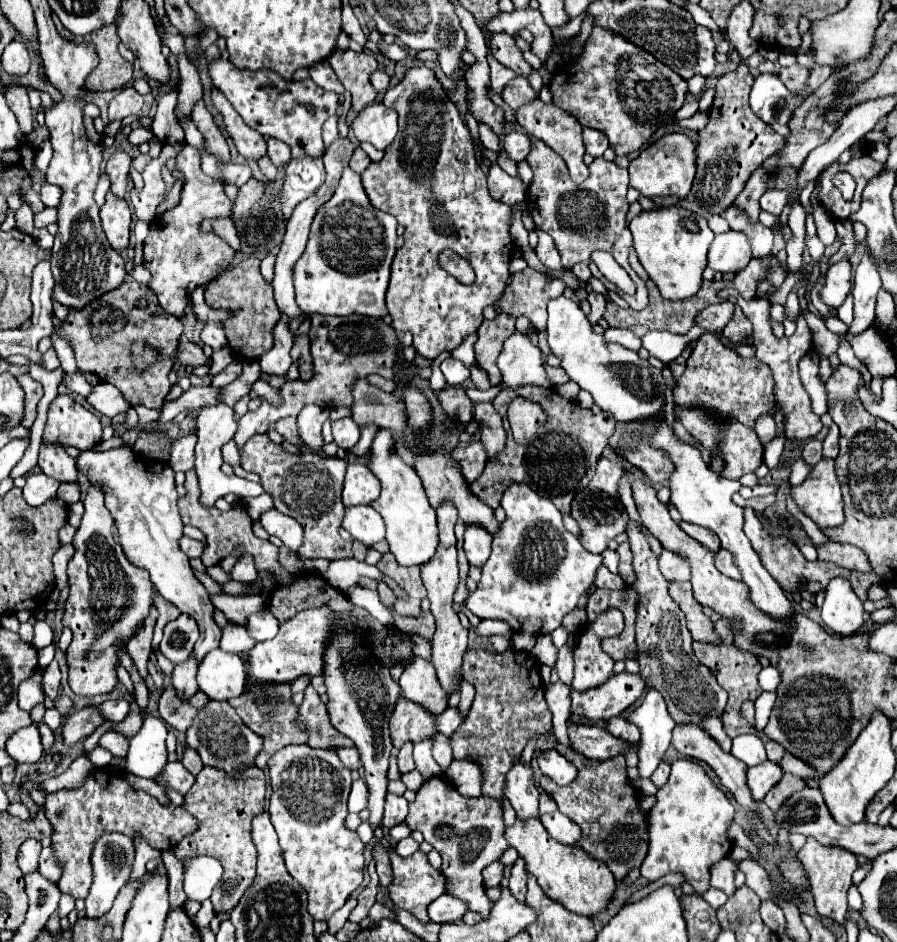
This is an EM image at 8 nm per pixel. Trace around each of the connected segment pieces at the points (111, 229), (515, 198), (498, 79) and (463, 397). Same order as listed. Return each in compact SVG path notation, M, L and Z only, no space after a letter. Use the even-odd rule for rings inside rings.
M107 194L107 200L101 208L103 232L113 250L123 250L129 244L129 226L131 226L131 208L123 198Z
M489 154L489 160L491 160L491 166L489 166L487 180L489 180L489 192L491 192L491 196L497 202L503 202L507 206L515 206L515 204L525 202L527 186L519 178L513 178L507 172L503 172L497 166L495 154Z
M485 32L485 42L488 47L487 60L489 66L491 66L491 80L493 80L493 90L497 92L497 94L501 94L503 90L505 90L505 86L513 80L513 76L517 76L511 68L505 68L503 64L499 64L495 58L493 58L491 54L491 50L489 50L489 42L491 41L490 32Z
M447 388L441 390L437 396L447 414L457 416L463 424L469 424L473 420L473 402L463 388Z

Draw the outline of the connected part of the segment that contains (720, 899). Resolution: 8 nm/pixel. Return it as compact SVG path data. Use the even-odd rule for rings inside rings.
M709 888L709 890L703 894L703 898L705 898L715 910L719 910L719 908L725 904L725 900L727 900L727 896L725 896L721 890L715 890L715 888Z

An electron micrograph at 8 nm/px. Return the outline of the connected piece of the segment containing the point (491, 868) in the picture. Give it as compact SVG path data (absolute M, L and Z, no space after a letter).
M493 862L483 870L483 880L485 884L501 884L503 880L503 864L501 862Z

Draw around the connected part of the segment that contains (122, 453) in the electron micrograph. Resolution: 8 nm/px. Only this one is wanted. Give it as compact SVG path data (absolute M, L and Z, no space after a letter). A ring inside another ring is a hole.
M129 446L95 452L81 452L77 458L77 470L93 484L103 490L105 508L115 522L117 540L131 564L149 572L151 582L159 594L175 604L181 612L193 616L199 624L201 636L195 644L193 656L197 662L205 658L207 652L219 648L221 628L213 620L213 604L205 586L193 576L189 558L181 552L179 540L183 536L183 522L179 514L179 494L175 486L175 474L169 464L163 466L157 460L147 460L137 456Z

